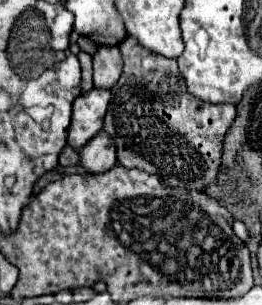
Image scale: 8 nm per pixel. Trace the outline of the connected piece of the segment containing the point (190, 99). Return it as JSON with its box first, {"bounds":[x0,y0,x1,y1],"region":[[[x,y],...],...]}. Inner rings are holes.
{"bounds":[103,36,237,190],"region":[[[127,36],[119,44],[119,48],[121,48],[125,66],[123,66],[123,74],[119,82],[111,88],[111,102],[109,102],[109,108],[105,114],[105,126],[103,126],[103,130],[113,138],[117,146],[119,164],[125,168],[139,168],[149,174],[157,174],[161,182],[167,186],[205,190],[217,178],[223,136],[229,130],[231,122],[235,120],[235,114],[237,114],[235,106],[211,104],[189,94],[187,84],[183,82],[183,76],[177,68],[177,60],[169,60],[149,52],[137,42],[137,38]]]}

